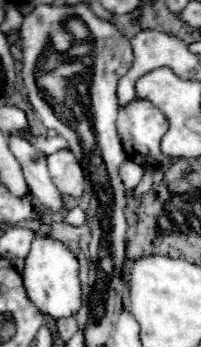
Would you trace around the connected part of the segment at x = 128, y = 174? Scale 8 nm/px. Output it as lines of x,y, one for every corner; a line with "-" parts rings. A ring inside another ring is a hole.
126,160
122,166
120,166
120,178
126,186
126,190
134,190
142,178
144,170
140,164
136,164
134,160

